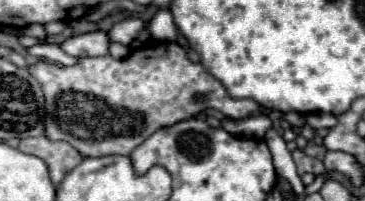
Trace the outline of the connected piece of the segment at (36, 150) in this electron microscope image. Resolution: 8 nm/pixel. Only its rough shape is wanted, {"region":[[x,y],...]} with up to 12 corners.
{"region":[[47,136],[21,140],[19,150],[45,160],[59,184],[83,154]]}

